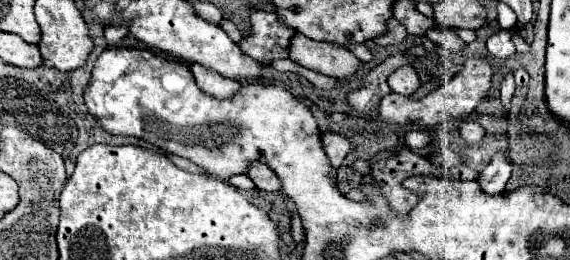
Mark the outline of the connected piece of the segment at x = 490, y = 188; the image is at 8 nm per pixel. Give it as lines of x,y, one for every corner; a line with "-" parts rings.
496,154
490,166
486,166
478,176
480,190
488,196
500,196
504,194
504,186
510,180
510,176
512,176
510,158
506,158
504,154

